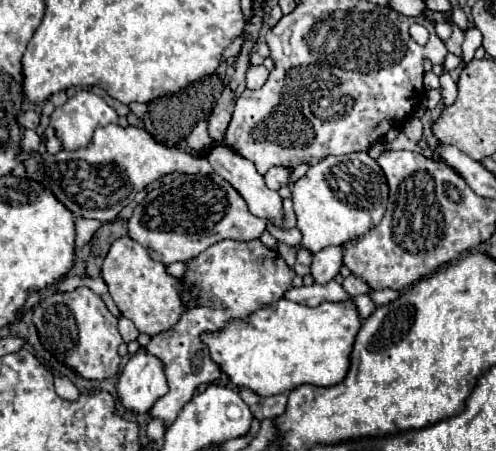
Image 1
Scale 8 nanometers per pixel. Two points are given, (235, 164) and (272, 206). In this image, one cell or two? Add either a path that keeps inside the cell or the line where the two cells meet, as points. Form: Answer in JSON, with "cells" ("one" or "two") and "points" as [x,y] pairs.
{"cells":"one","points":[[250,186]]}

